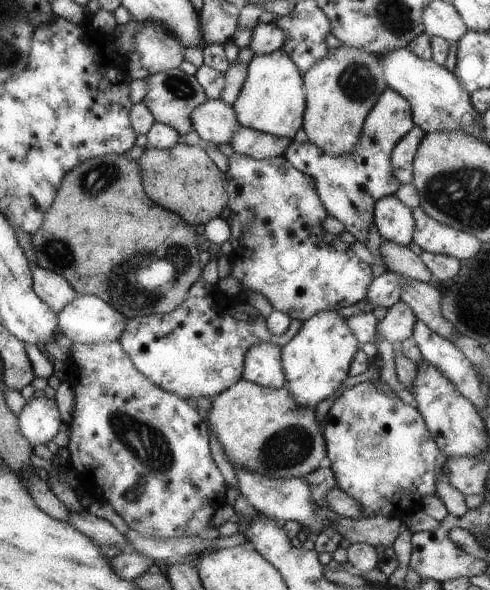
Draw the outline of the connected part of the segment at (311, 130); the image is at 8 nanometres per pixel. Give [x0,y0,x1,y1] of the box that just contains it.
[302,45,388,156]

